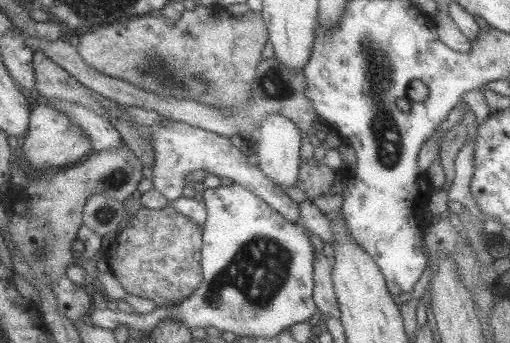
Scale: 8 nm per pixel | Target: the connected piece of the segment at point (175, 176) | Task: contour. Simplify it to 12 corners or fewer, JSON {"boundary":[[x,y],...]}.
{"boundary":[[164,119],[152,188],[168,203],[205,171],[252,191],[287,221],[297,202],[228,137]]}

